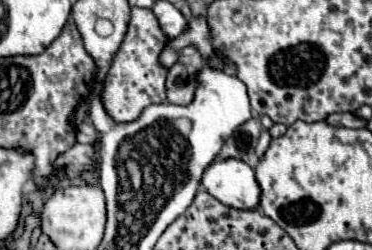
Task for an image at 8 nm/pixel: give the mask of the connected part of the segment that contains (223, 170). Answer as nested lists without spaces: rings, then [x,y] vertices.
[[[216,160],[202,178],[204,188],[222,204],[236,210],[256,210],[260,206],[260,184],[246,162]]]

